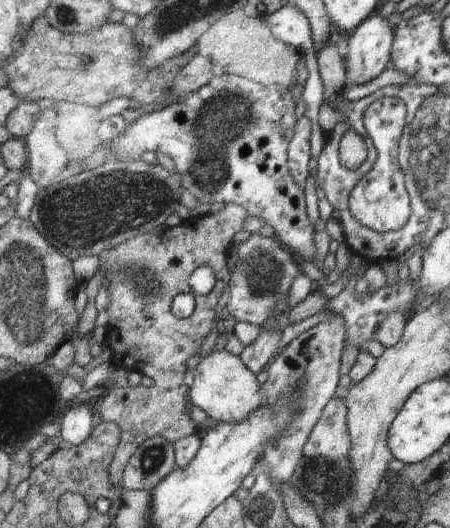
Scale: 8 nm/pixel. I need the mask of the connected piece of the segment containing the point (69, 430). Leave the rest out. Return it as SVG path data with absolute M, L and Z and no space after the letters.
M86 403L71 407L63 414L61 422L61 437L67 445L78 446L83 444L93 431L95 409L89 408Z

